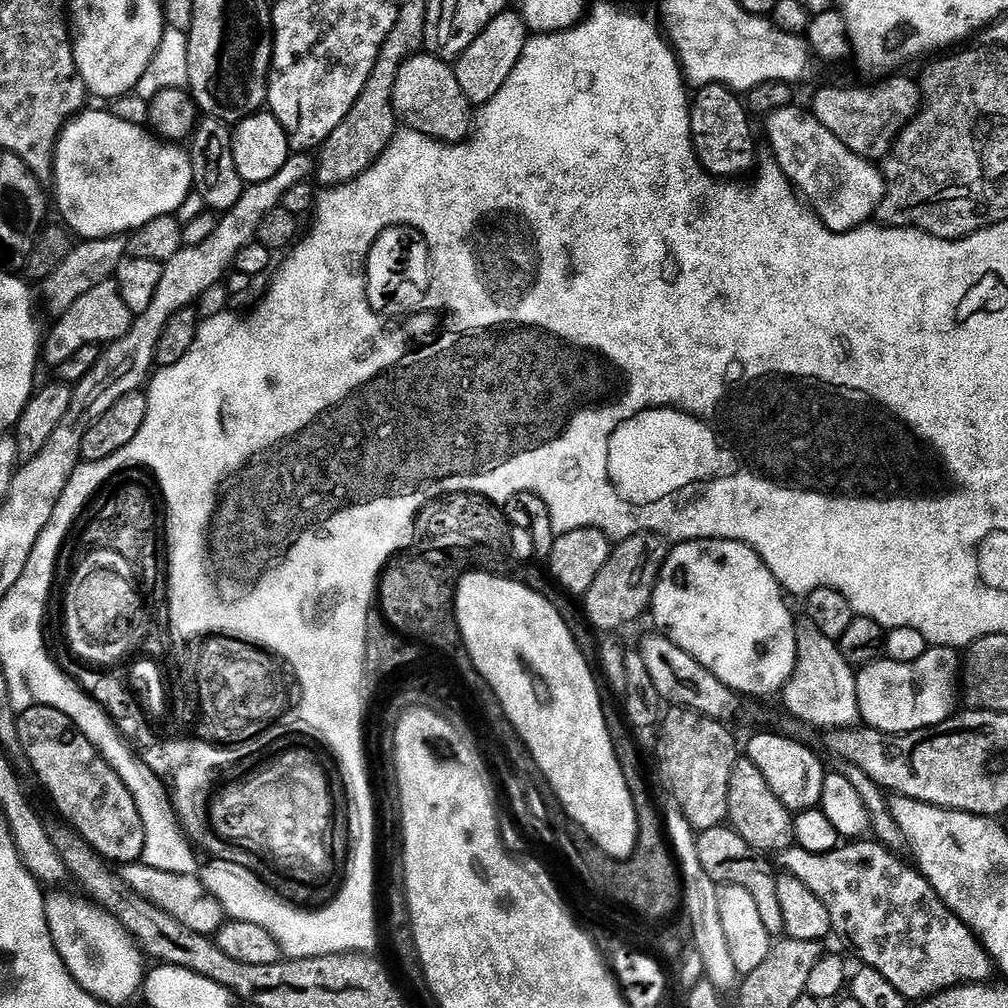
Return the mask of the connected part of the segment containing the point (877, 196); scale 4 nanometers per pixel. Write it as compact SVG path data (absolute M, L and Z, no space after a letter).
M800 106L778 109L766 116L768 121L768 144L772 147L774 157L780 171L796 189L797 193L806 201L807 207L816 213L817 220L821 220L832 232L849 232L855 228L863 228L875 217L878 206L884 197L884 173L876 168L871 159L854 154L811 111L800 109Z

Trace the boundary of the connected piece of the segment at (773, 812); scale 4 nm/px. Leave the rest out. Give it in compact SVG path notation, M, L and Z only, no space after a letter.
M747 758L737 760L734 766L734 774L730 778L730 810L728 811L727 823L756 852L761 854L779 854L796 844L796 835L792 821L793 813L788 811L782 802L778 802L778 794L770 790L766 778L758 771L758 766Z

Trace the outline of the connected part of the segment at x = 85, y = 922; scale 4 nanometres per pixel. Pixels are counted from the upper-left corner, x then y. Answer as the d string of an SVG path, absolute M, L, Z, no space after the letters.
M50 896L45 903L46 922L50 926L50 938L54 938L54 946L66 962L66 970L94 998L98 998L105 1006L112 1004L128 1004L143 989L146 979L145 957L142 955L139 944L132 935L117 922L113 916L97 908L85 899L74 900L70 896Z

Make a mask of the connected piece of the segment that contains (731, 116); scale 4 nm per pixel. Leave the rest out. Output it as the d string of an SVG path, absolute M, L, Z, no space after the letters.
M711 84L695 89L690 100L690 130L692 144L701 166L710 176L717 178L740 178L756 164L756 140L752 137L750 112L745 101L725 84Z

